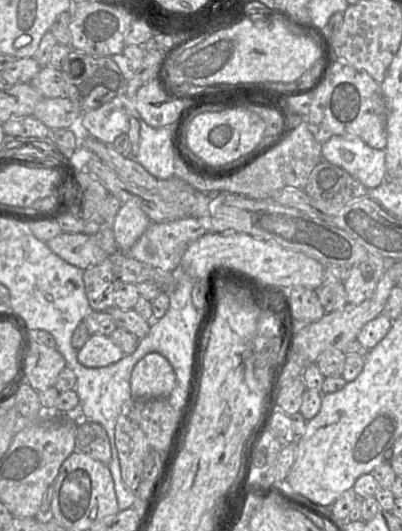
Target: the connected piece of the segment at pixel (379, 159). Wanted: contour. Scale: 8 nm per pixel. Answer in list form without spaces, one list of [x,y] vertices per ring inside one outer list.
[[[335,135],[322,145],[323,160],[334,164],[373,189],[386,179],[386,154],[354,135]]]

